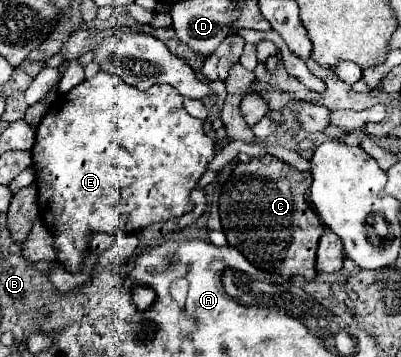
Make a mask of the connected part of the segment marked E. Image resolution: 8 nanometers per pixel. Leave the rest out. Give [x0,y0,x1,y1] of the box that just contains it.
[32,72,214,272]

